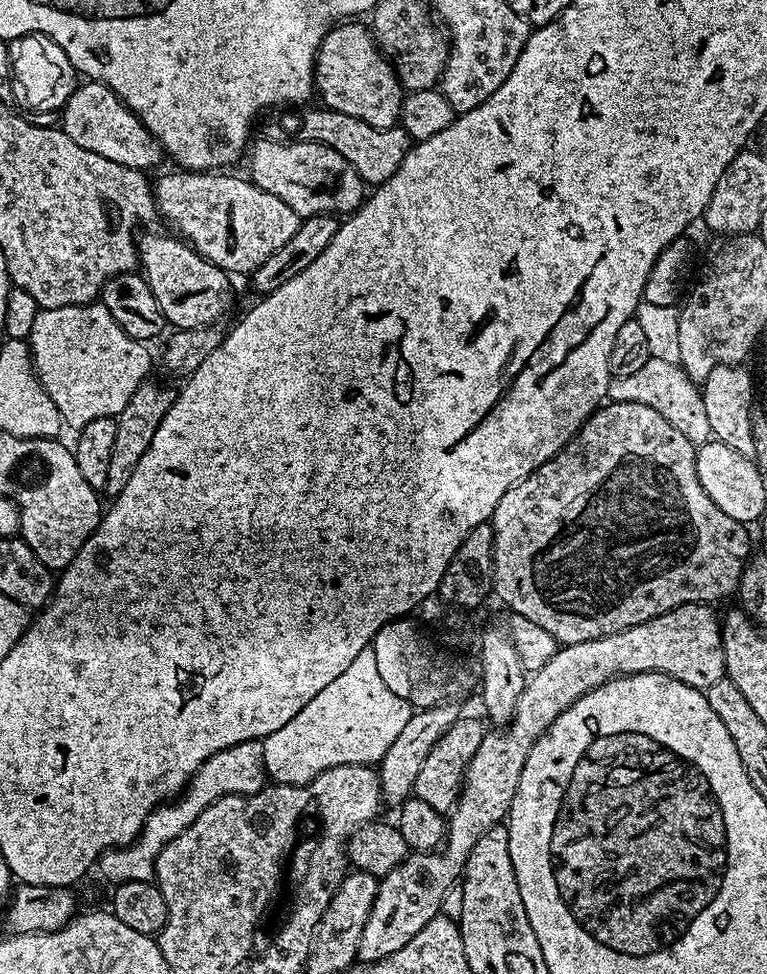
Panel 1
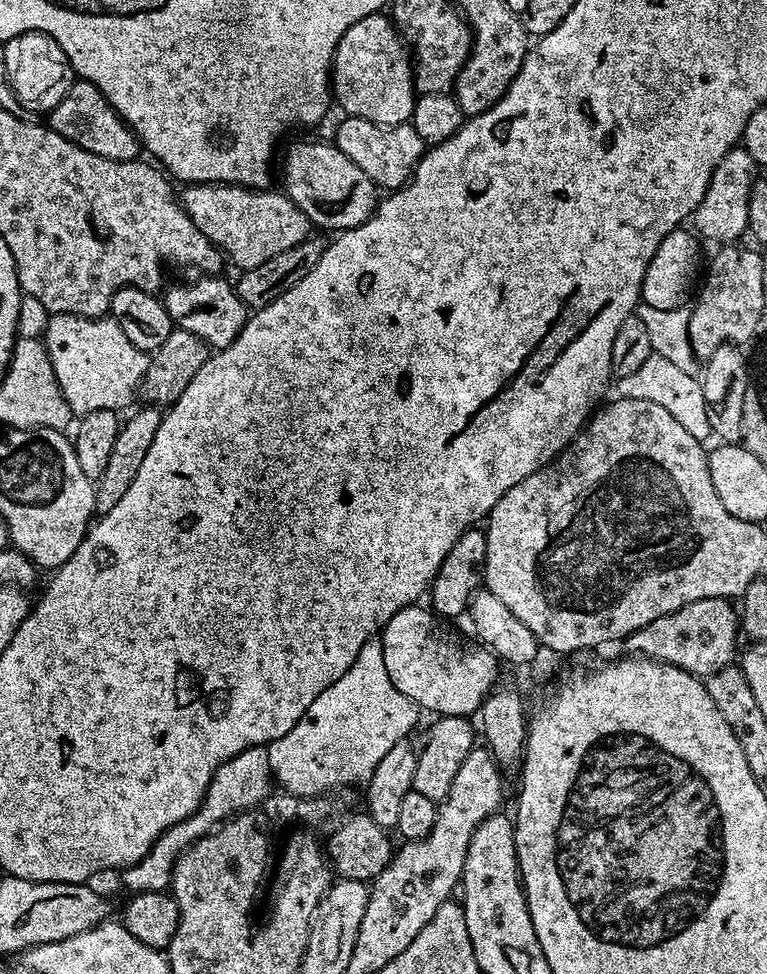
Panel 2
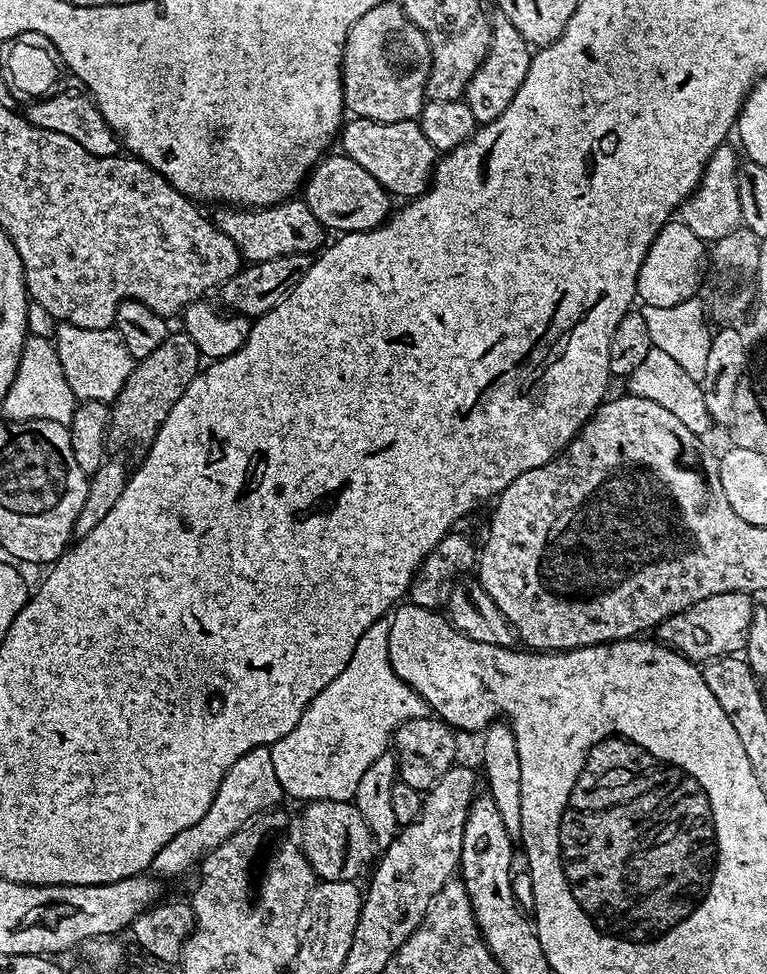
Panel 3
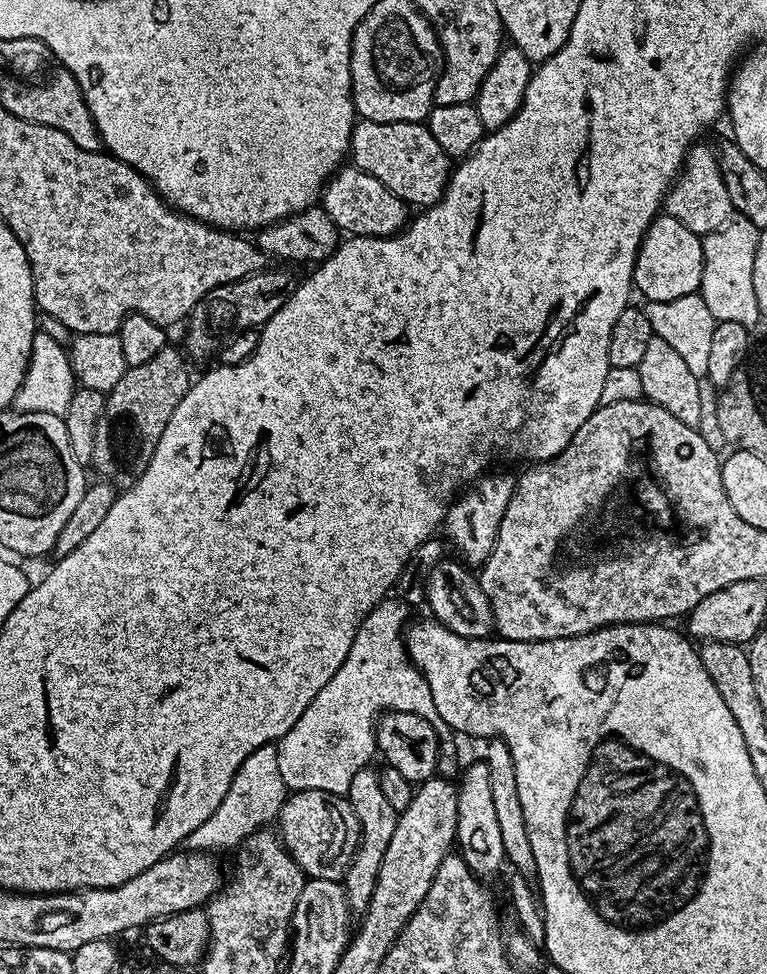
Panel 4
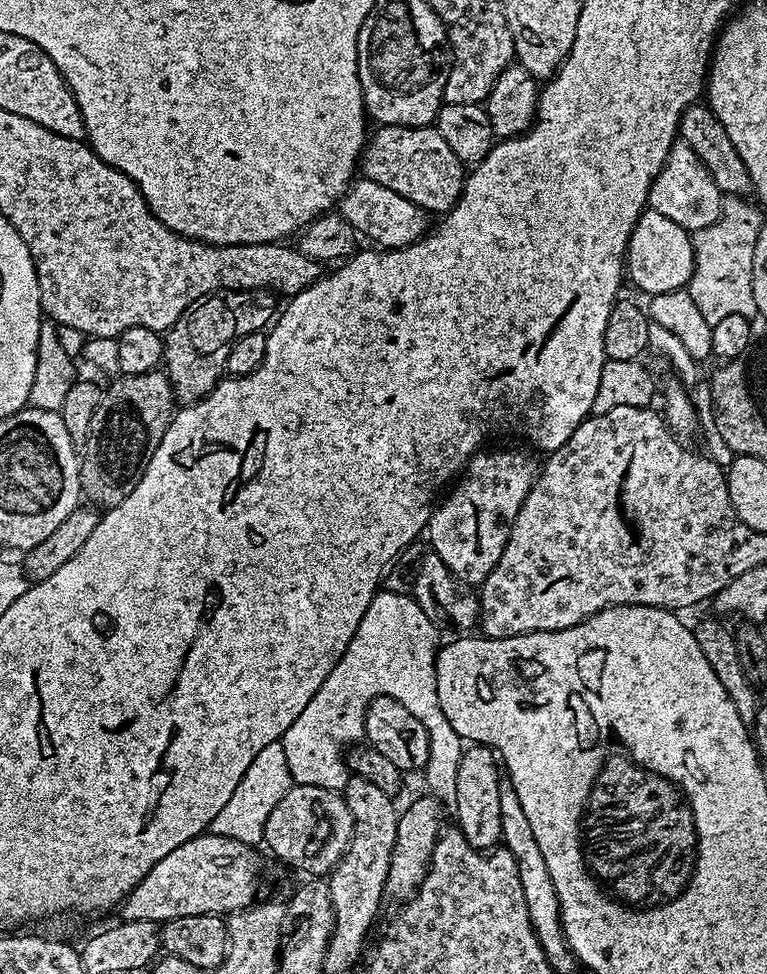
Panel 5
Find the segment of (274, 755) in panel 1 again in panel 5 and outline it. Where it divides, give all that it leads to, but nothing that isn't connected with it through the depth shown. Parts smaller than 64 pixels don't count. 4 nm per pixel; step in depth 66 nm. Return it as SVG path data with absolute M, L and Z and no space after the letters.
M377 592L370 606L366 606L366 614L362 614L362 622L358 622L358 630L354 638L350 638L346 654L342 654L334 670L330 670L326 682L322 682L318 694L310 698L306 710L302 710L302 714L290 722L290 730L286 730L282 743L293 785L343 789L350 775L345 753L350 746L359 745L364 740L368 703L385 696L402 702L402 706L426 726L430 758L422 769L422 776L428 779L427 791L441 804L455 805L458 762L462 762L466 744L454 726L450 726L438 702L436 653L442 644L440 636L441 629L422 614L422 606L418 606L411 595Z

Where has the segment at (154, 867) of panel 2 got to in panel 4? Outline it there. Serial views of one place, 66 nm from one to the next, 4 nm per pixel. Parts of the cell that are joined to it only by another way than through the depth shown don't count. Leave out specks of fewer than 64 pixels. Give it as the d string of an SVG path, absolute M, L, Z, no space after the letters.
M267 744L246 762L234 774L234 782L230 782L230 790L226 790L226 798L222 798L222 806L194 830L186 841L187 847L193 852L207 852L209 854L220 854L223 848L235 850L250 834L261 831L265 826L277 819L280 815L280 807L290 795L290 789L286 782L282 782L282 773L278 770L278 750L276 744Z

